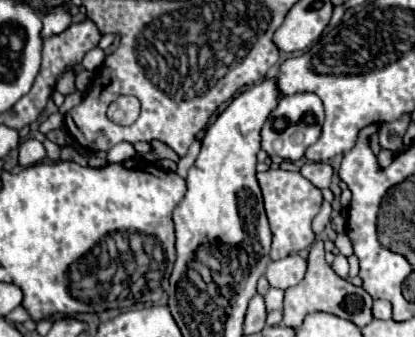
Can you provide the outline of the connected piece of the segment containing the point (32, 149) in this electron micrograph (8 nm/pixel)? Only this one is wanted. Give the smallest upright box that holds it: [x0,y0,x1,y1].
[19,139,45,167]

